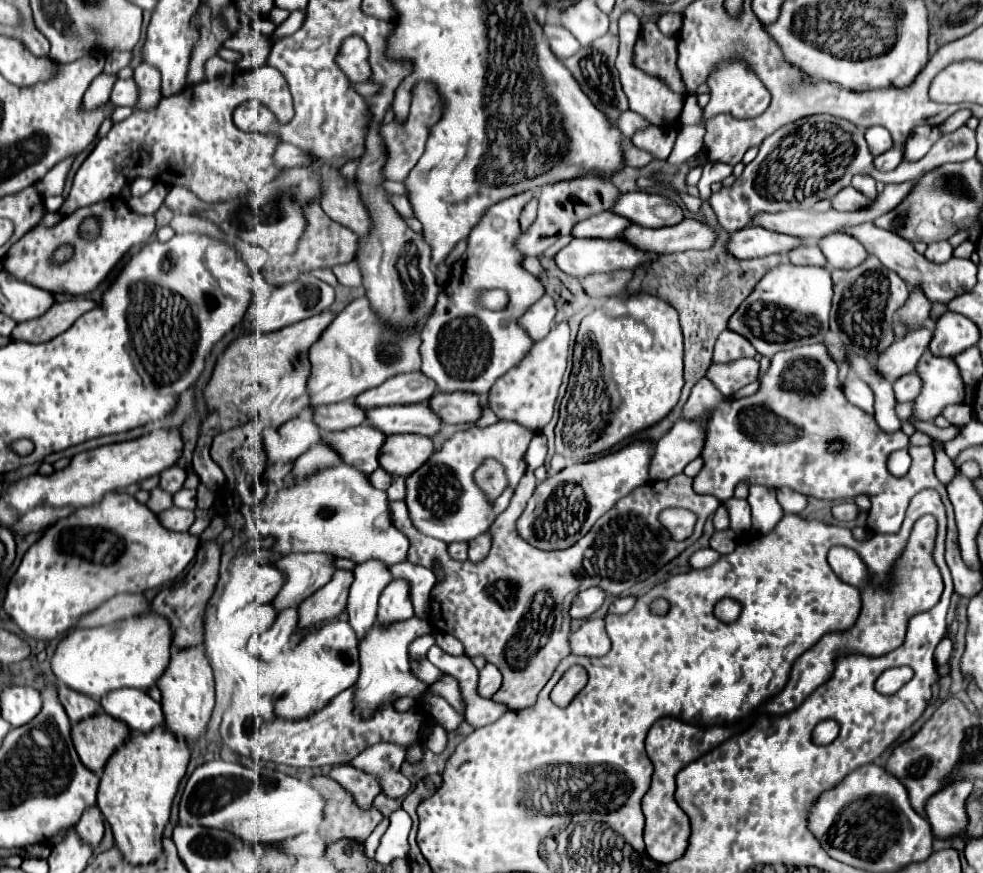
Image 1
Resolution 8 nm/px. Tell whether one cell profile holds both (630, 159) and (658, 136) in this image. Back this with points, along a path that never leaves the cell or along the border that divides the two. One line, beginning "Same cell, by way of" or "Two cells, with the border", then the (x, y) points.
Two cells, with the border (630, 138), (631, 143), (635, 147), (637, 147), (637, 149), (648, 151), (654, 157), (654, 160)

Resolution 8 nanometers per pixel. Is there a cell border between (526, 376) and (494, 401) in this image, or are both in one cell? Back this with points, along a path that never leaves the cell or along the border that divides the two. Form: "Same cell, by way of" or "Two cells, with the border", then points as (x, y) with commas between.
Same cell, by way of (514, 394)

